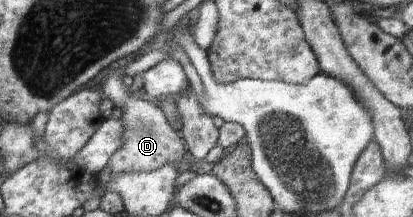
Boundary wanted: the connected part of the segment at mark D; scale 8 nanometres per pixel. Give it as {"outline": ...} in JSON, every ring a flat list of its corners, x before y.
{"outline":[[115,74,110,76,101,87,106,100,109,100,112,104,112,108,116,107,122,110,123,143,106,163,110,168,111,176,122,173,155,171,166,165,176,166,182,156,186,154,187,148,176,131,170,127,168,120,160,107,156,105,156,102,138,100,122,83,122,78]]}

